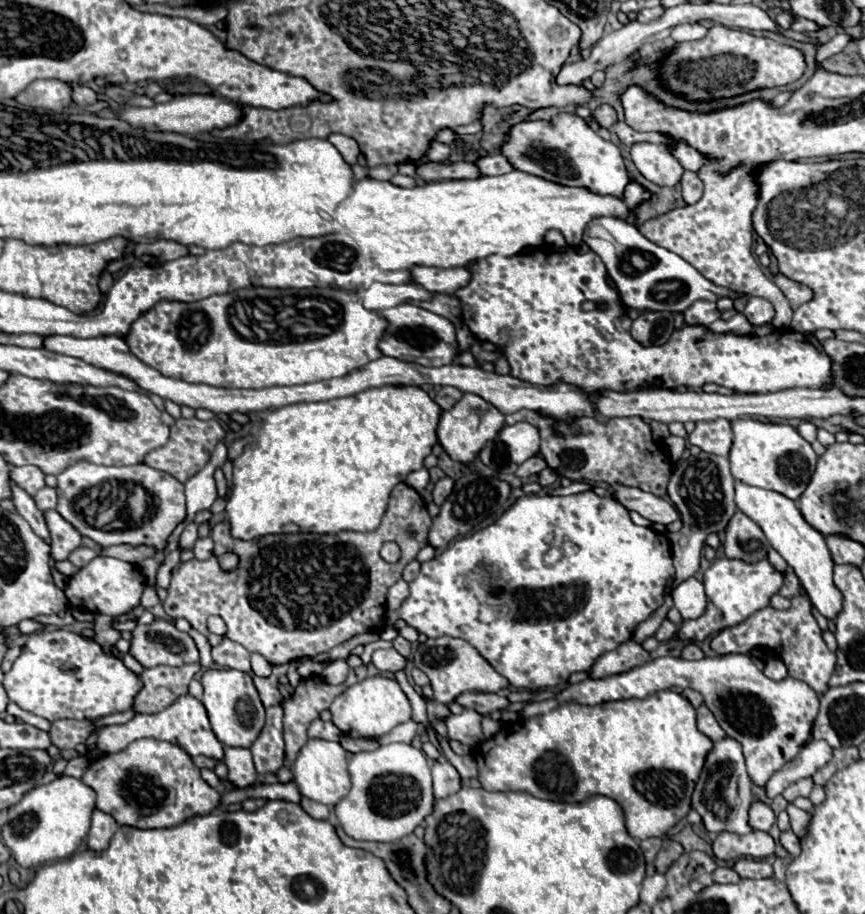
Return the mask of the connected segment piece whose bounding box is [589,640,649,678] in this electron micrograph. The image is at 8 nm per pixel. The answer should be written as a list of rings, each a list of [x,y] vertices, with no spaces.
[[[629,640],[625,644],[621,644],[617,650],[613,652],[605,652],[605,656],[599,656],[599,660],[593,664],[589,676],[591,678],[605,678],[605,676],[613,676],[613,674],[621,674],[621,672],[627,672],[635,666],[641,666],[649,660],[649,652]]]

